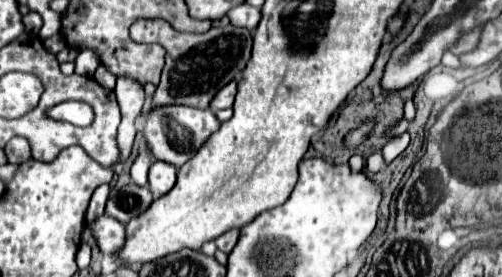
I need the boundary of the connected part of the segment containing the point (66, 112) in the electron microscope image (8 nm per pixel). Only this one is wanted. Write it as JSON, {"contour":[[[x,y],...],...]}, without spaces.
{"contour":[[[65,101],[51,107],[47,111],[47,117],[55,119],[55,121],[65,121],[76,126],[86,127],[93,122],[94,112],[89,105],[81,103],[81,101]]]}

